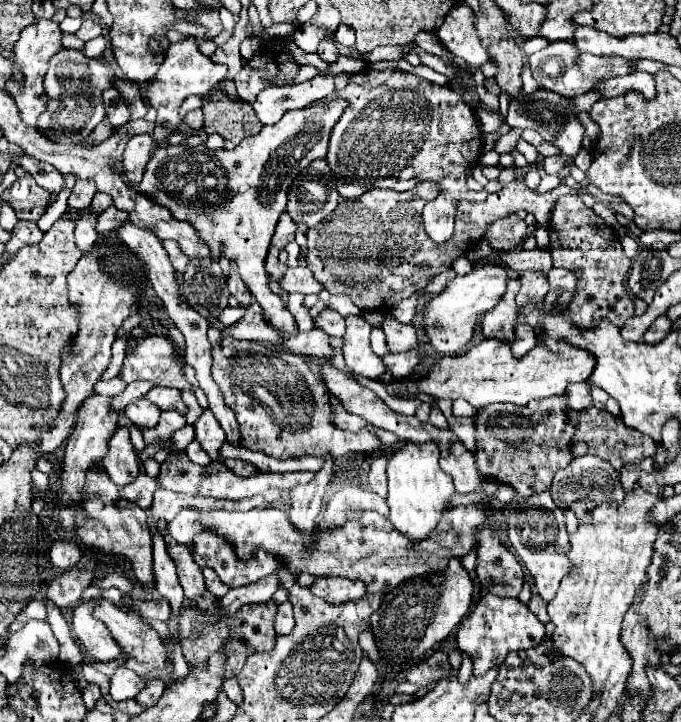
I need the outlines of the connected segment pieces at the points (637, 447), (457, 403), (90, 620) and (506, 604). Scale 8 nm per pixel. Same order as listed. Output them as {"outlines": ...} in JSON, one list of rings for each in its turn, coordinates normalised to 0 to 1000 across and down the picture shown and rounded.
{"outlines":[[[[860,565],[860,568],[831,568],[837,584],[843,587],[843,604],[840,604],[840,632],[858,632],[858,629],[872,629],[881,632],[884,637],[896,640],[905,654],[910,654],[916,645],[928,640],[943,640],[952,632],[963,629],[963,612],[957,607],[937,601],[937,596],[928,596],[925,590],[919,593],[916,584],[910,584],[910,576],[896,573],[893,568],[878,568],[878,565]]],[[[673,551],[665,557],[664,573],[667,573],[670,578],[690,576],[692,579],[696,579],[702,575],[700,566],[693,564],[680,551]]],[[[138,831],[117,834],[109,842],[106,875],[109,875],[112,886],[126,898],[129,909],[135,909],[147,917],[170,914],[170,911],[176,911],[179,900],[176,900],[176,895],[170,895],[170,889],[164,889],[164,878],[159,878],[159,867],[153,867],[153,861],[147,861],[138,853],[138,842],[141,842]]],[[[711,823],[696,845],[681,856],[670,875],[670,892],[678,906],[687,906],[696,928],[696,936],[714,934],[722,922],[734,922],[746,900],[769,900],[793,892],[799,886],[799,864],[758,828],[734,828],[725,823]]]]}

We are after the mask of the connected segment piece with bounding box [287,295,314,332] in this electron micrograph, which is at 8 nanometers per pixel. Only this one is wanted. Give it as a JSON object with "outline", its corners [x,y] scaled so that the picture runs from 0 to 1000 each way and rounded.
{"outline":[[[435,409],[435,411],[427,413],[423,418],[421,427],[432,438],[441,460],[452,458],[461,454],[454,428],[446,422],[445,410]]]}

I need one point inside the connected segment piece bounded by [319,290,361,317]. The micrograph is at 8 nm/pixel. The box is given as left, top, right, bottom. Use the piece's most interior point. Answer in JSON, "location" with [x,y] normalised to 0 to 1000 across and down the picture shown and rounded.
{"location":[501,420]}

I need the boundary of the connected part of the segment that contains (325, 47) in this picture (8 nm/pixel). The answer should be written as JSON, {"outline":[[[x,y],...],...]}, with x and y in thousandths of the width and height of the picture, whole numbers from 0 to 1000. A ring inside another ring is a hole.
{"outline":[[[473,55],[470,58],[470,64],[467,64],[467,78],[476,83],[476,86],[482,86],[482,89],[488,89],[488,86],[493,86],[496,83],[496,66],[488,61],[488,58],[479,58],[479,55]]]}

